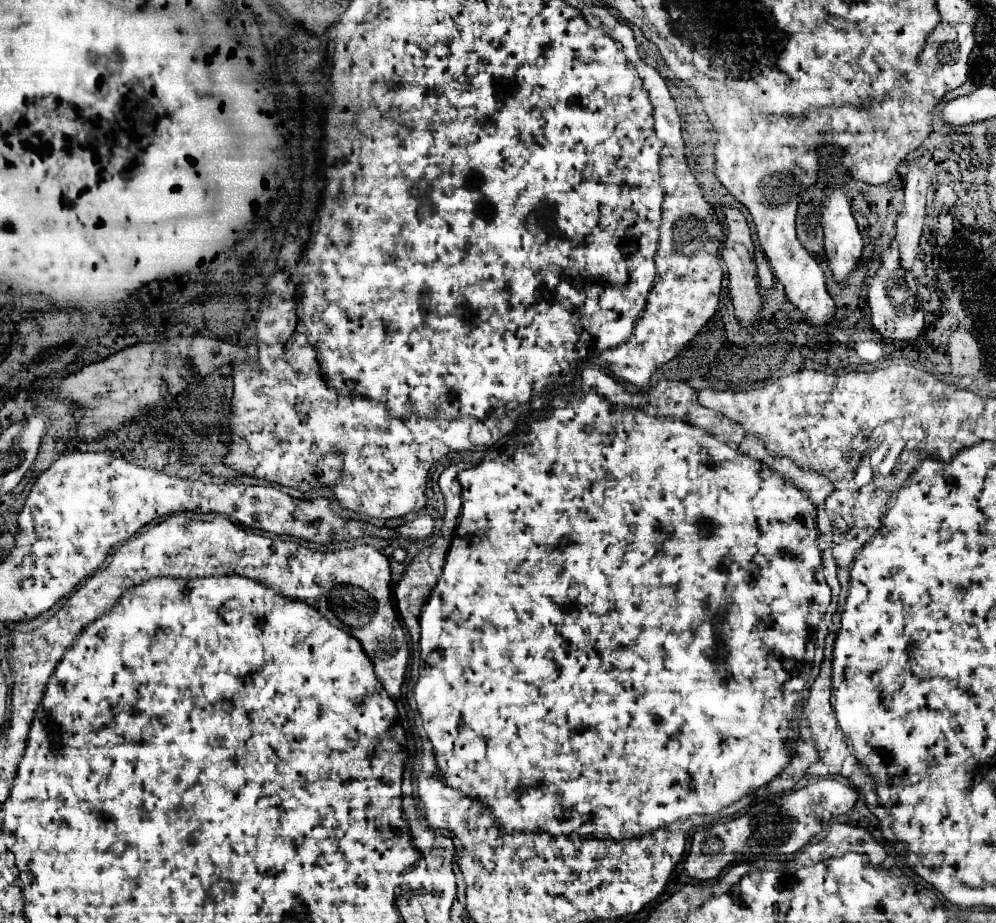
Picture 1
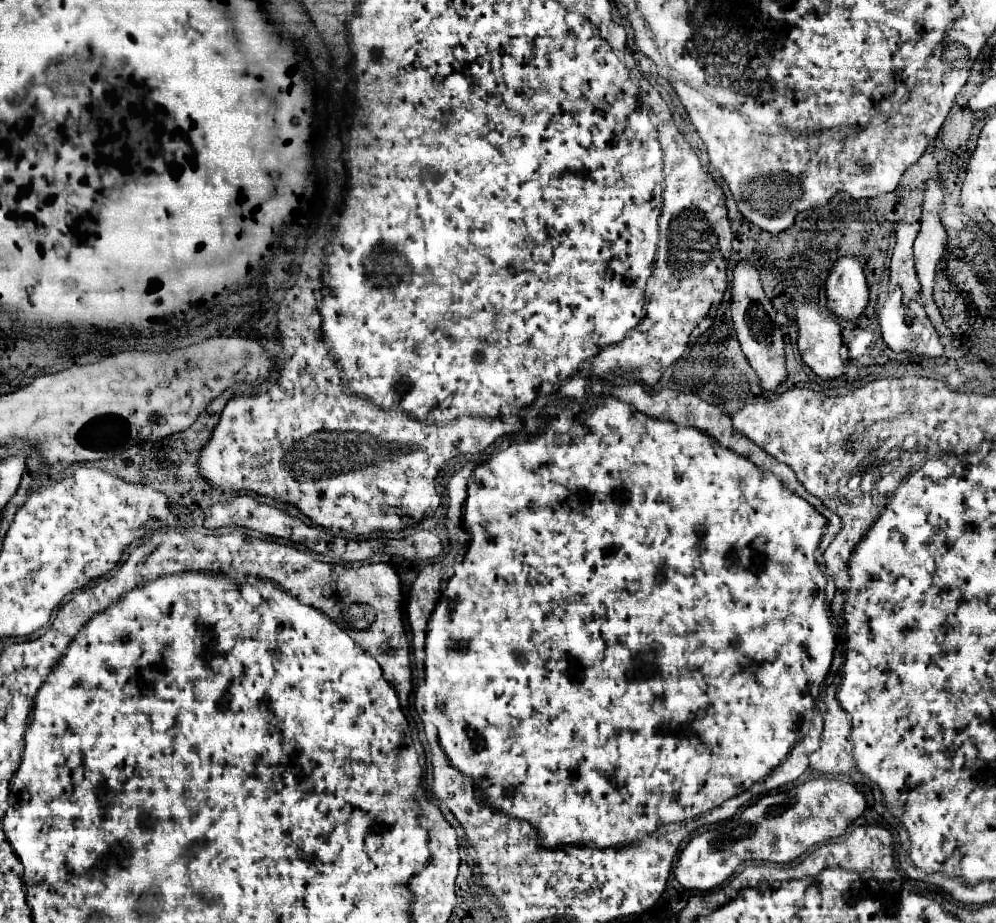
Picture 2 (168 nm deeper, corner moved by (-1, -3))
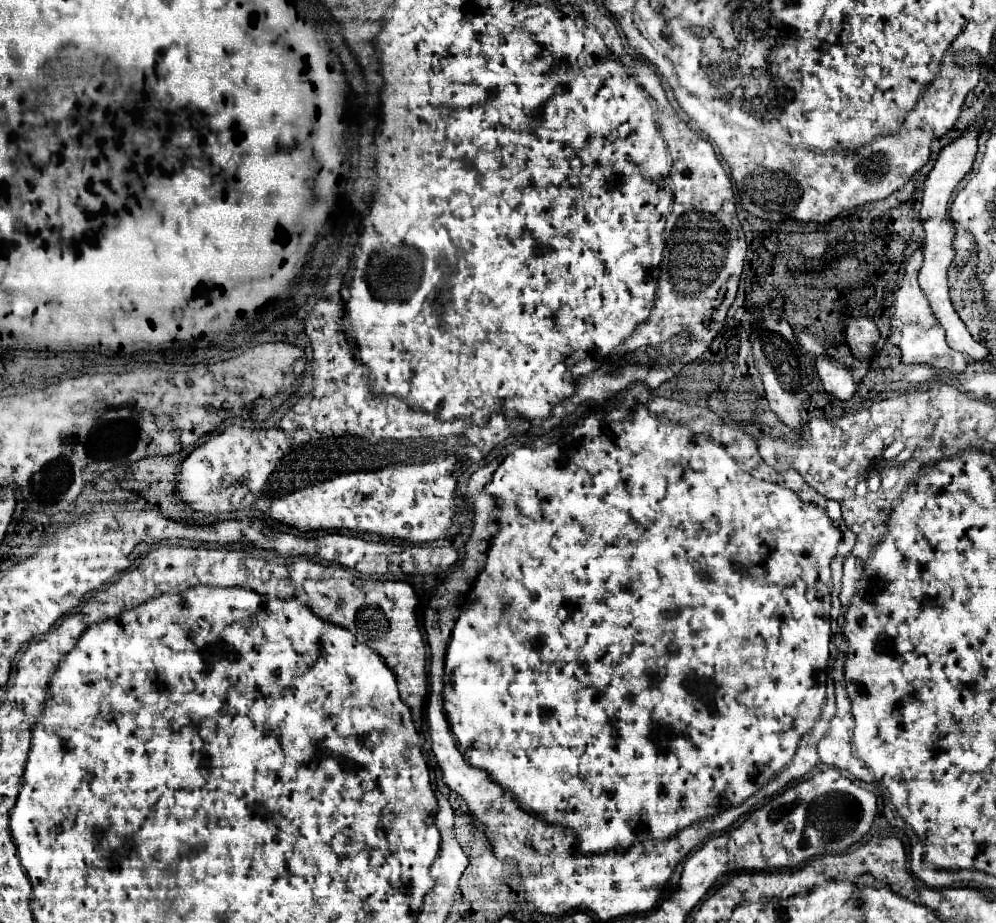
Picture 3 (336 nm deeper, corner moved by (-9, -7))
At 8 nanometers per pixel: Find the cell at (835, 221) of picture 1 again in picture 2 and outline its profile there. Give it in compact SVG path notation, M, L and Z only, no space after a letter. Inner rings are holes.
M841 255L837 259L825 281L825 289L829 309L849 321L857 319L869 301L865 273L855 255Z

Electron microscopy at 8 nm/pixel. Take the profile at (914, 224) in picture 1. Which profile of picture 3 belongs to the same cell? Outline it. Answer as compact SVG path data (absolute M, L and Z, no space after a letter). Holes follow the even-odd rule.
M915 251L907 263L907 271L903 277L903 285L897 291L897 301L895 301L895 315L901 323L909 325L915 323L919 327L933 327L937 325L937 319L929 307L927 297L923 295L919 283L917 283L917 273L923 263L923 253Z

